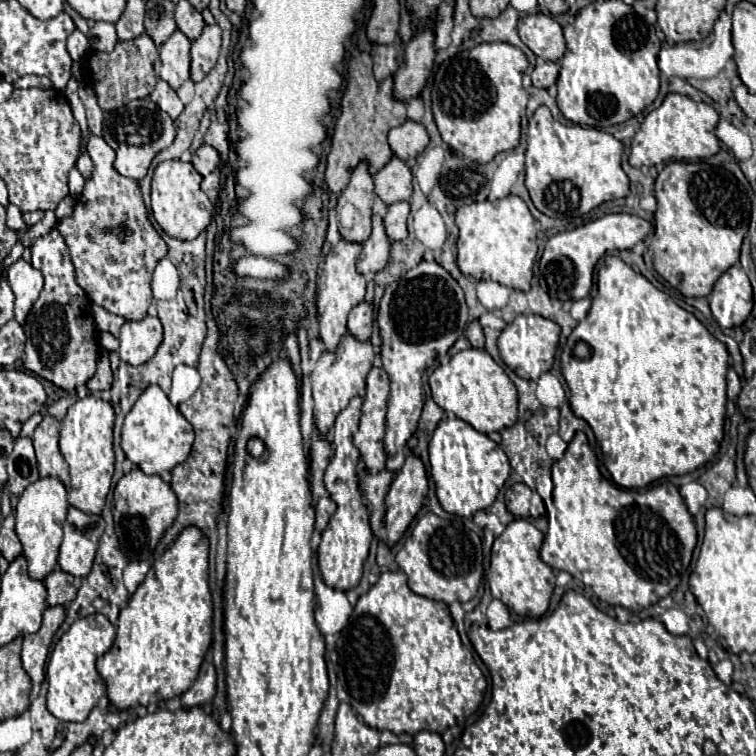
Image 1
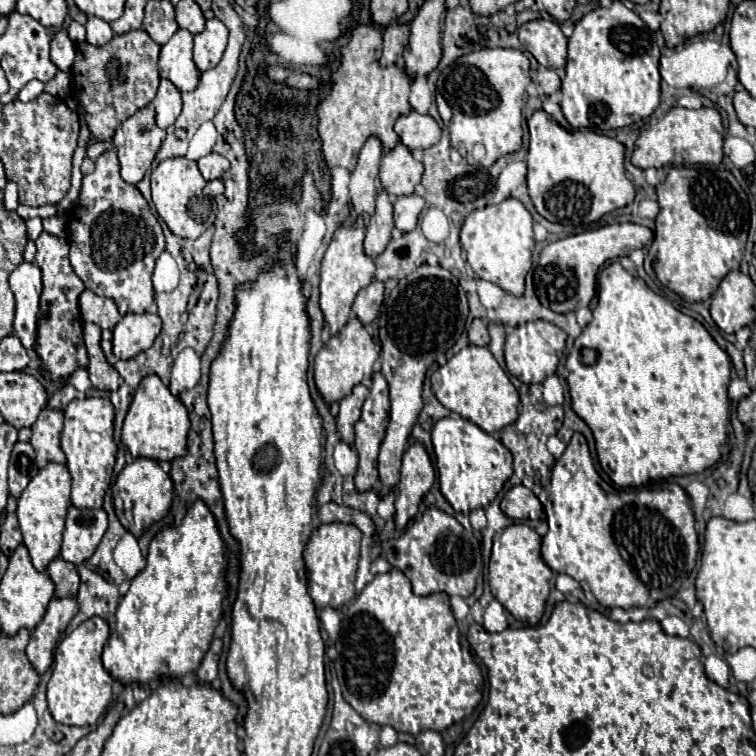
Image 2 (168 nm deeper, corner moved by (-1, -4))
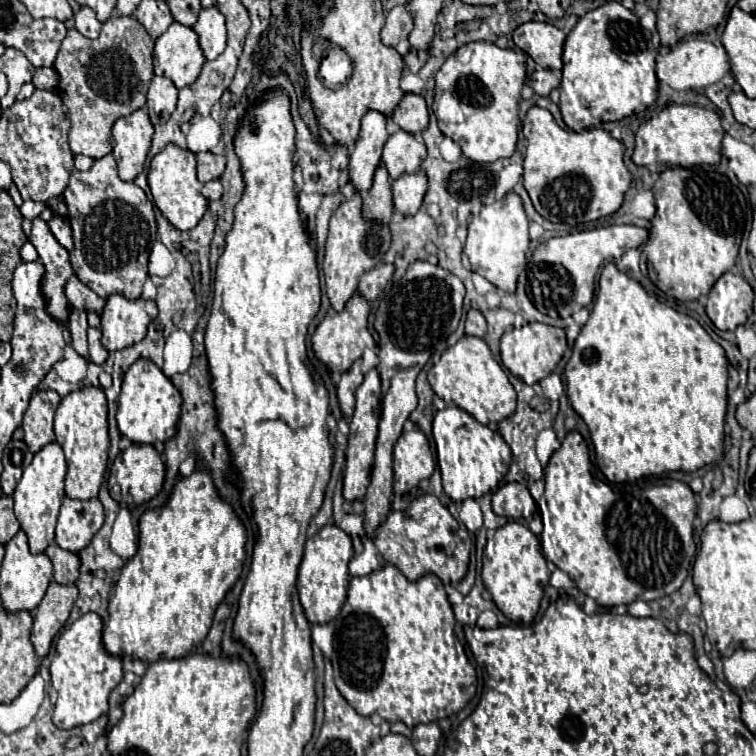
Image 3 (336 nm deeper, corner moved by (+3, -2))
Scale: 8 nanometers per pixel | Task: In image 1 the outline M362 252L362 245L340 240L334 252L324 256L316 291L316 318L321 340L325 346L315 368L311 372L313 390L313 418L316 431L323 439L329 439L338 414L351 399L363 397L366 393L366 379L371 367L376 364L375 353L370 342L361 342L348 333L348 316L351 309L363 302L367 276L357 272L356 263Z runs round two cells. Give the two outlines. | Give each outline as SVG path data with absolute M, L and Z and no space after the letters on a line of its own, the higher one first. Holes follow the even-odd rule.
M341 239L336 244L334 252L329 252L324 256L321 264L321 272L319 272L319 277L317 278L316 318L319 322L318 330L321 340L323 340L325 351L335 352L341 339L348 334L348 316L351 313L351 309L364 301L368 278L357 272L356 269L356 263L361 252L362 245L352 244Z
M349 333L341 339L335 352L324 351L322 353L311 372L312 399L315 404L313 418L318 434L323 439L329 439L338 414L349 405L351 399L363 397L366 393L366 379L378 357L373 353L373 346L370 342L361 342Z

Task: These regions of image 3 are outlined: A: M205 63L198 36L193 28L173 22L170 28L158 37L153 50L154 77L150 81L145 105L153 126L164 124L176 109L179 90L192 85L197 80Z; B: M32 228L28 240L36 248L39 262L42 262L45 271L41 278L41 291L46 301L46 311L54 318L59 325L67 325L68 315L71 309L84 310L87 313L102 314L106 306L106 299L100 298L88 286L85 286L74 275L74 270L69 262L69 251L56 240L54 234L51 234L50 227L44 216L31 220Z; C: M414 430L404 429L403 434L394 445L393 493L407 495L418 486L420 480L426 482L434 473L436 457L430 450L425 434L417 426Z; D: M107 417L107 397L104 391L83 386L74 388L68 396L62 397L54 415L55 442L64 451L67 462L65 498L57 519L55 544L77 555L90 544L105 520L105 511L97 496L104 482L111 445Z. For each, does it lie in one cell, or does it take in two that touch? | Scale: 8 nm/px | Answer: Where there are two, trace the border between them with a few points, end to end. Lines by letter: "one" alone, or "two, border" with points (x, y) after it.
A: two, border (155, 75), (167, 77), (178, 91)
B: two, border (73, 275), (68, 279), (64, 289), (70, 307)
C: one
D: two, border (65, 497), (75, 499), (96, 497)

